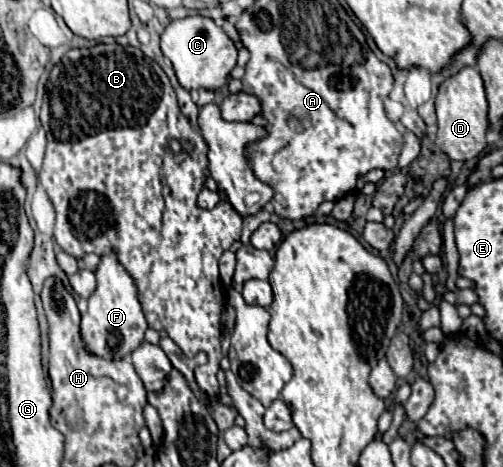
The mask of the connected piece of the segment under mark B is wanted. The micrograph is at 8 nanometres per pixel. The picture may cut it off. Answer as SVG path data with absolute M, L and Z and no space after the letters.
M102 43L102 45L94 45L90 49L86 49L86 47L70 49L50 71L50 77L46 81L46 95L44 95L44 103L42 103L42 111L40 111L40 121L42 121L42 127L46 131L48 145L46 145L46 157L44 157L42 169L38 173L38 181L44 187L44 191L48 193L50 201L54 203L54 209L56 209L56 227L54 227L56 243L76 259L82 259L86 253L96 253L100 257L110 255L112 247L114 247L120 265L134 279L140 305L146 307L148 327L156 329L156 331L166 329L170 339L182 349L182 353L186 357L194 357L198 351L204 351L208 355L208 363L198 365L194 373L196 373L196 381L198 381L200 389L206 391L210 397L216 397L218 395L216 373L220 369L220 359L222 359L222 353L220 353L220 335L222 335L220 333L220 315L222 315L222 309L226 303L224 287L222 287L222 281L218 275L218 259L236 239L240 239L242 217L232 207L216 207L212 211L206 211L206 209L200 209L196 205L196 197L202 191L204 181L210 177L208 145L198 131L192 131L188 119L180 113L176 93L174 93L166 73L162 71L162 67L154 59L146 57L136 47L122 47L118 43L110 43L110 45Z

